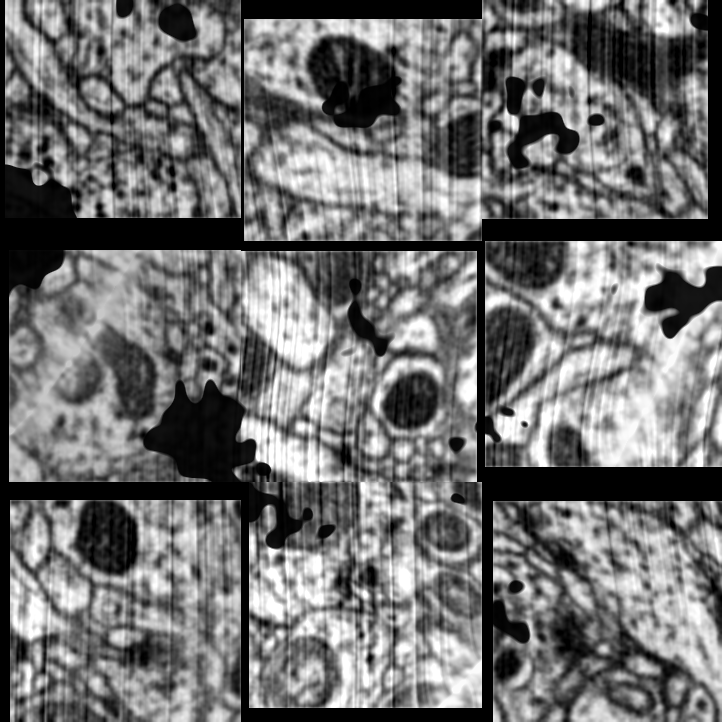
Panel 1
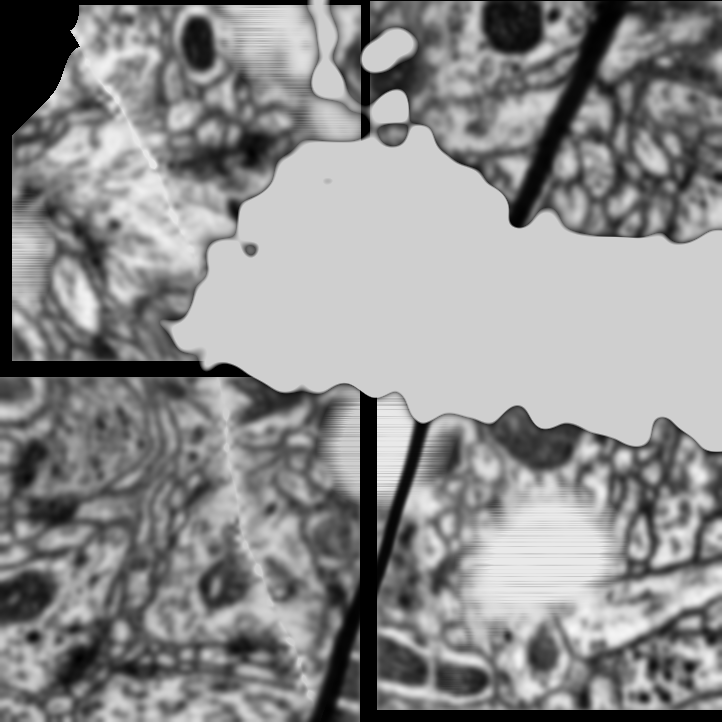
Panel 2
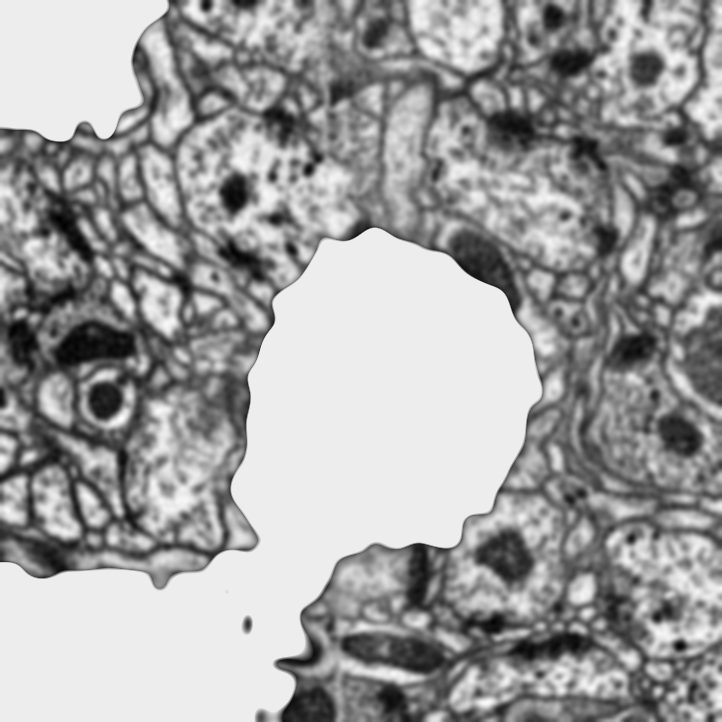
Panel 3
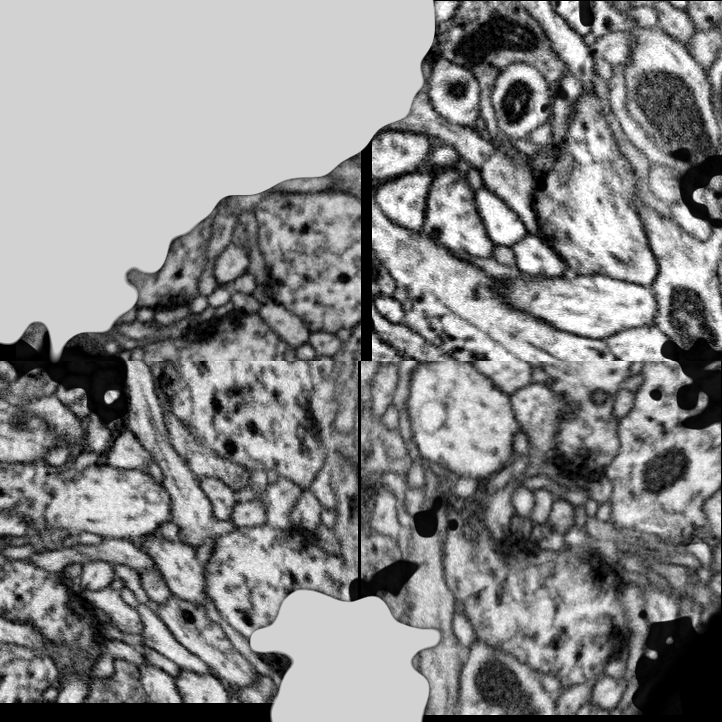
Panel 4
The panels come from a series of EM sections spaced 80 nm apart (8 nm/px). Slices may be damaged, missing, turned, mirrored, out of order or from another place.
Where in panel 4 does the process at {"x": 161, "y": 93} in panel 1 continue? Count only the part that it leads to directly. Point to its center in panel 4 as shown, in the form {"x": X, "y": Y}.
{"x": 502, "y": 226}

